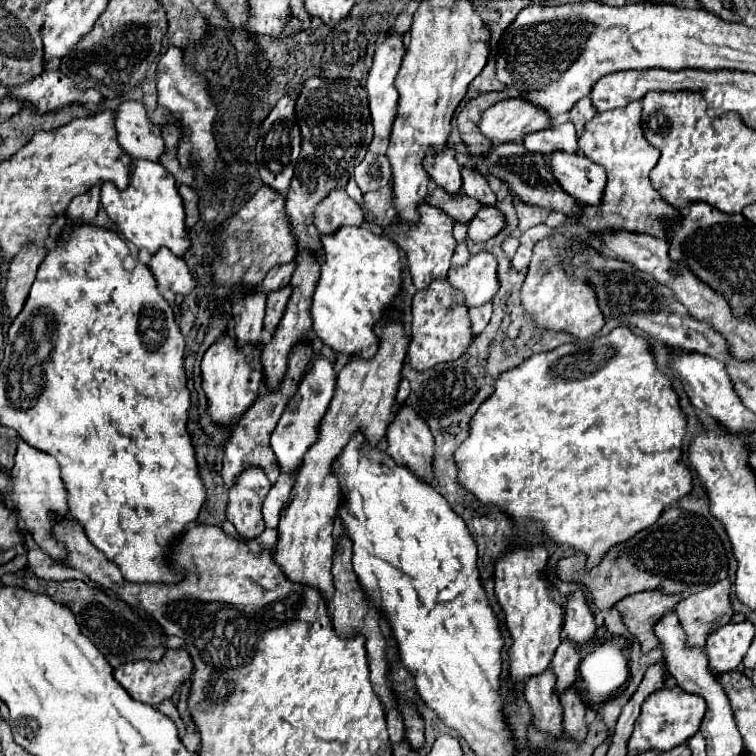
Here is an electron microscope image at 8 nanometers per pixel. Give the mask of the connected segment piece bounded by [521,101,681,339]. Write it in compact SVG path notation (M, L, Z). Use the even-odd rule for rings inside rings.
M633 101L627 107L599 113L585 123L585 131L579 139L579 153L605 167L607 185L599 205L581 203L581 213L569 215L565 223L553 229L551 237L541 239L533 249L533 259L521 289L521 303L545 329L567 331L577 339L589 339L605 325L593 285L567 275L565 263L569 257L575 257L587 247L593 249L593 239L611 231L649 233L653 237L667 239L669 227L681 221L681 211L659 197L659 191L655 191L649 181L649 173L659 161L659 149L647 143L639 121L641 101Z

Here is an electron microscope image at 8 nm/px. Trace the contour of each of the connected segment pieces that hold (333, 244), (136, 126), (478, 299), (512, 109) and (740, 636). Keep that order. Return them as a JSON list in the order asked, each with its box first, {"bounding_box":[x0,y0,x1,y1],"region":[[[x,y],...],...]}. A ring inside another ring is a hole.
[{"bounding_box":[313,227,403,359],"region":[[[343,227],[331,237],[321,237],[321,241],[327,261],[323,261],[313,295],[313,331],[335,353],[371,359],[379,349],[375,325],[393,309],[403,285],[401,249],[367,227]]]},{"bounding_box":[115,101,165,161],"region":[[[125,101],[117,107],[115,127],[121,147],[133,159],[159,161],[165,151],[161,127],[147,117],[145,107],[139,101]]]},{"bounding_box":[447,253,499,307],"region":[[[477,253],[465,265],[453,265],[447,279],[455,289],[465,293],[467,307],[483,305],[499,291],[497,259],[491,253]]]},{"bounding_box":[479,99,551,143],"region":[[[503,99],[487,109],[479,121],[479,129],[493,143],[521,141],[527,133],[547,129],[551,117],[545,109],[533,105],[527,99]]]},{"bounding_box":[705,621,755,675],"region":[[[751,621],[729,623],[723,629],[711,633],[705,645],[709,653],[711,669],[717,675],[739,669],[753,637],[755,637],[755,627]]]}]

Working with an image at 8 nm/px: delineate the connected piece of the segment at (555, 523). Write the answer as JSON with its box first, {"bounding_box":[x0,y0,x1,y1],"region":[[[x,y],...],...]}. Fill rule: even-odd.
{"bounding_box":[455,325,693,567],"region":[[[619,325],[607,335],[597,335],[589,341],[565,343],[553,351],[539,353],[531,357],[527,363],[523,363],[519,369],[511,369],[499,375],[495,393],[479,407],[479,411],[471,419],[471,433],[467,437],[467,443],[463,443],[455,451],[455,457],[459,463],[459,483],[469,491],[473,491],[475,497],[481,501],[481,505],[485,503],[497,505],[507,515],[511,515],[517,525],[527,525],[533,521],[543,525],[543,529],[547,531],[547,537],[553,543],[561,543],[561,545],[573,547],[575,551],[585,553],[587,567],[591,567],[591,565],[597,565],[611,547],[625,543],[641,529],[651,527],[665,511],[665,507],[675,505],[681,497],[685,497],[693,489],[693,473],[689,471],[687,465],[681,463],[685,427],[687,427],[687,417],[679,407],[679,397],[673,391],[671,379],[657,369],[651,353],[651,343],[645,337],[635,335],[629,327]]]}

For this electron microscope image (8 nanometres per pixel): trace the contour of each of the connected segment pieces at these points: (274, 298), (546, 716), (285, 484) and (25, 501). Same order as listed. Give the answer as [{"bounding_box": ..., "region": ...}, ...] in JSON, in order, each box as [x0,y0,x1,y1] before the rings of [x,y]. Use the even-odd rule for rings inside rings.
[{"bounding_box":[265,287,291,333],"region":[[[283,287],[283,289],[277,289],[273,293],[267,295],[267,315],[265,315],[265,329],[269,333],[275,333],[283,313],[285,313],[285,307],[287,307],[287,301],[291,297],[291,287]]]},{"bounding_box":[525,667,563,735],"region":[[[551,667],[525,681],[525,699],[531,705],[533,723],[537,725],[537,729],[553,735],[563,733],[563,709],[559,705],[559,697],[555,691],[555,673]]]},{"bounding_box":[263,473,295,529],"region":[[[281,473],[277,483],[271,487],[269,491],[269,497],[263,501],[263,517],[265,517],[265,527],[269,529],[275,529],[279,525],[279,517],[281,517],[281,511],[285,509],[287,501],[289,501],[289,493],[291,493],[291,487],[293,487],[293,481],[295,481],[295,475],[293,473]]]},{"bounding_box":[11,441,69,563],"region":[[[19,441],[17,455],[15,455],[15,467],[11,469],[11,507],[23,521],[23,529],[27,531],[27,535],[31,533],[31,539],[41,551],[45,551],[57,563],[67,557],[65,545],[59,543],[53,535],[55,519],[67,517],[69,513],[67,489],[61,479],[59,463],[55,461],[55,457],[35,451],[25,441]]]}]

